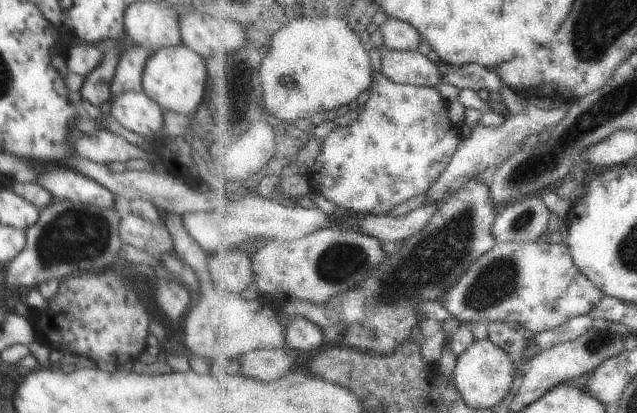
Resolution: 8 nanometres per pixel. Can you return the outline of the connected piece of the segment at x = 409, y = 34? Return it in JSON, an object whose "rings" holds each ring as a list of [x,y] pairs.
{"rings":[[[389,17],[381,30],[389,51],[418,51],[424,39],[418,27],[395,17]]]}

